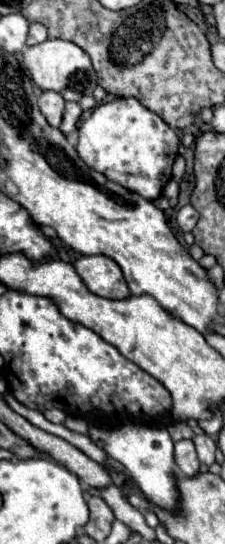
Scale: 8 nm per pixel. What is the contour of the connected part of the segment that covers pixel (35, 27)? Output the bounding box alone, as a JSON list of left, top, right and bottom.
[28,23,46,45]

